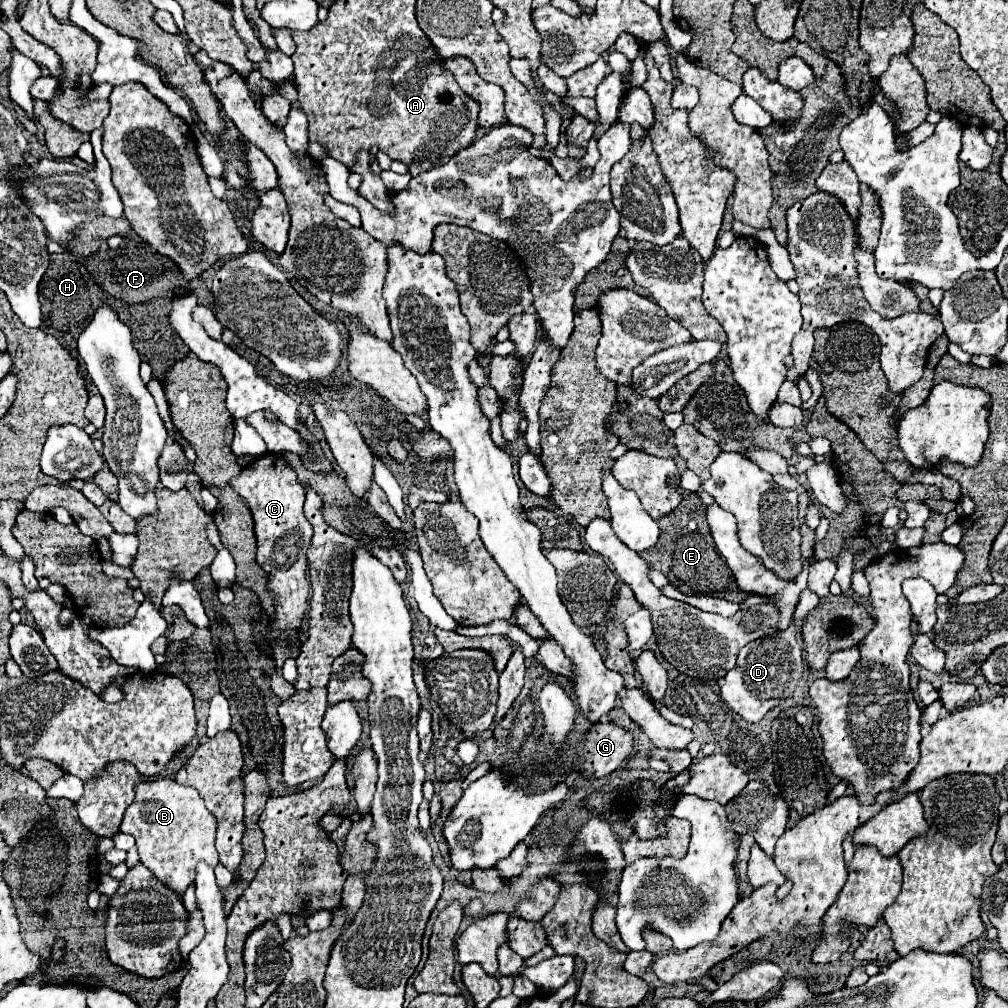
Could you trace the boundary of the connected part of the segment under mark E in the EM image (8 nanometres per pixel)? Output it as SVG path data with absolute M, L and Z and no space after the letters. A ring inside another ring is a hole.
M685 494L681 500L681 508L677 508L677 512L669 512L669 516L663 516L657 522L661 536L657 544L645 550L641 556L651 568L663 572L669 578L669 582L683 594L715 596L739 604L745 598L749 598L749 594L737 592L735 580L731 578L725 560L719 556L709 532L699 532L699 522L705 522L705 510L707 506L701 502L697 494Z

